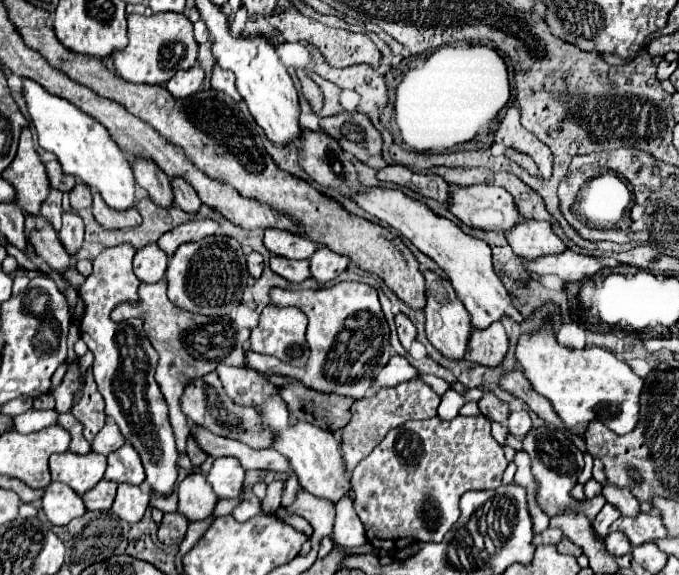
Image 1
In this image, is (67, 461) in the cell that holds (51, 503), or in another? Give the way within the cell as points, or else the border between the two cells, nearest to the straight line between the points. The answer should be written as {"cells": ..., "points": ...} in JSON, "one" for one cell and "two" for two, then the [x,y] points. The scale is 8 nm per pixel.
{"cells":"two","points":[[51,482],[61,482],[64,484],[69,484],[82,497]]}

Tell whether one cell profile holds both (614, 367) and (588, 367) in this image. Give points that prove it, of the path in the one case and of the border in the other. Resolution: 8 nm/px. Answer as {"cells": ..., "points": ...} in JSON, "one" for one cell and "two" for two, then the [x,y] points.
{"cells":"one","points":[[601,376]]}

